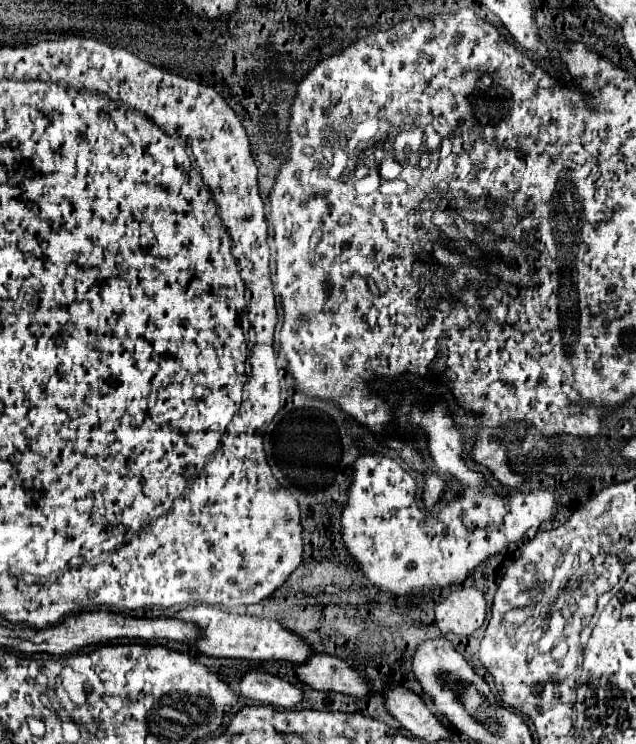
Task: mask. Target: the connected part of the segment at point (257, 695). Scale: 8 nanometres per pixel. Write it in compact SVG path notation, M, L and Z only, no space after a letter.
M256 669L244 673L240 677L238 687L246 699L260 701L272 707L282 707L282 709L292 709L302 699L302 691L292 683L272 673L256 671Z

